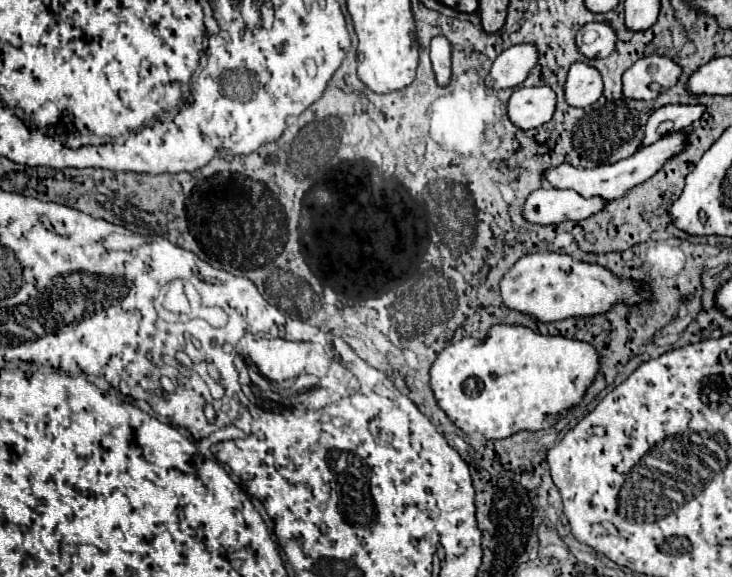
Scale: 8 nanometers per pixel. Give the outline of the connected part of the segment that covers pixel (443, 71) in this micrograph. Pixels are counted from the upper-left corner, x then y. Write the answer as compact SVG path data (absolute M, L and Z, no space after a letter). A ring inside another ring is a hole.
M436 36L430 42L430 60L436 74L438 86L448 86L450 82L450 42L444 36Z

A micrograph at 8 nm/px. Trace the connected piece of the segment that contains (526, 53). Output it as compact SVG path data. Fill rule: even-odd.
M518 44L504 50L492 64L492 70L486 78L486 86L494 90L520 86L528 72L536 66L538 52L530 44Z

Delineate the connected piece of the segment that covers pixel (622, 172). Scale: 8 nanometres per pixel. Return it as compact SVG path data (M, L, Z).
M678 132L678 134L666 134L664 138L660 138L656 144L652 146L644 146L640 148L636 154L632 154L630 158L626 160L620 160L616 164L608 164L608 166L596 166L596 168L576 168L572 164L560 164L560 166L552 166L548 170L544 170L542 178L546 182L550 182L552 188L558 188L558 190L566 190L566 188L572 188L576 190L580 196L584 198L594 198L594 196L600 196L602 200L616 200L616 198L622 198L628 190L632 190L634 186L646 182L650 176L654 176L666 162L666 158L672 158L674 154L678 154L678 150L682 150L682 134L684 132Z

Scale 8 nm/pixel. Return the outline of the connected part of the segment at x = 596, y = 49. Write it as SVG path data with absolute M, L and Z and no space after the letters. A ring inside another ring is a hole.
M600 22L586 24L576 34L576 46L580 54L584 54L590 60L610 56L614 52L614 44L616 44L614 30L610 30L610 26Z

